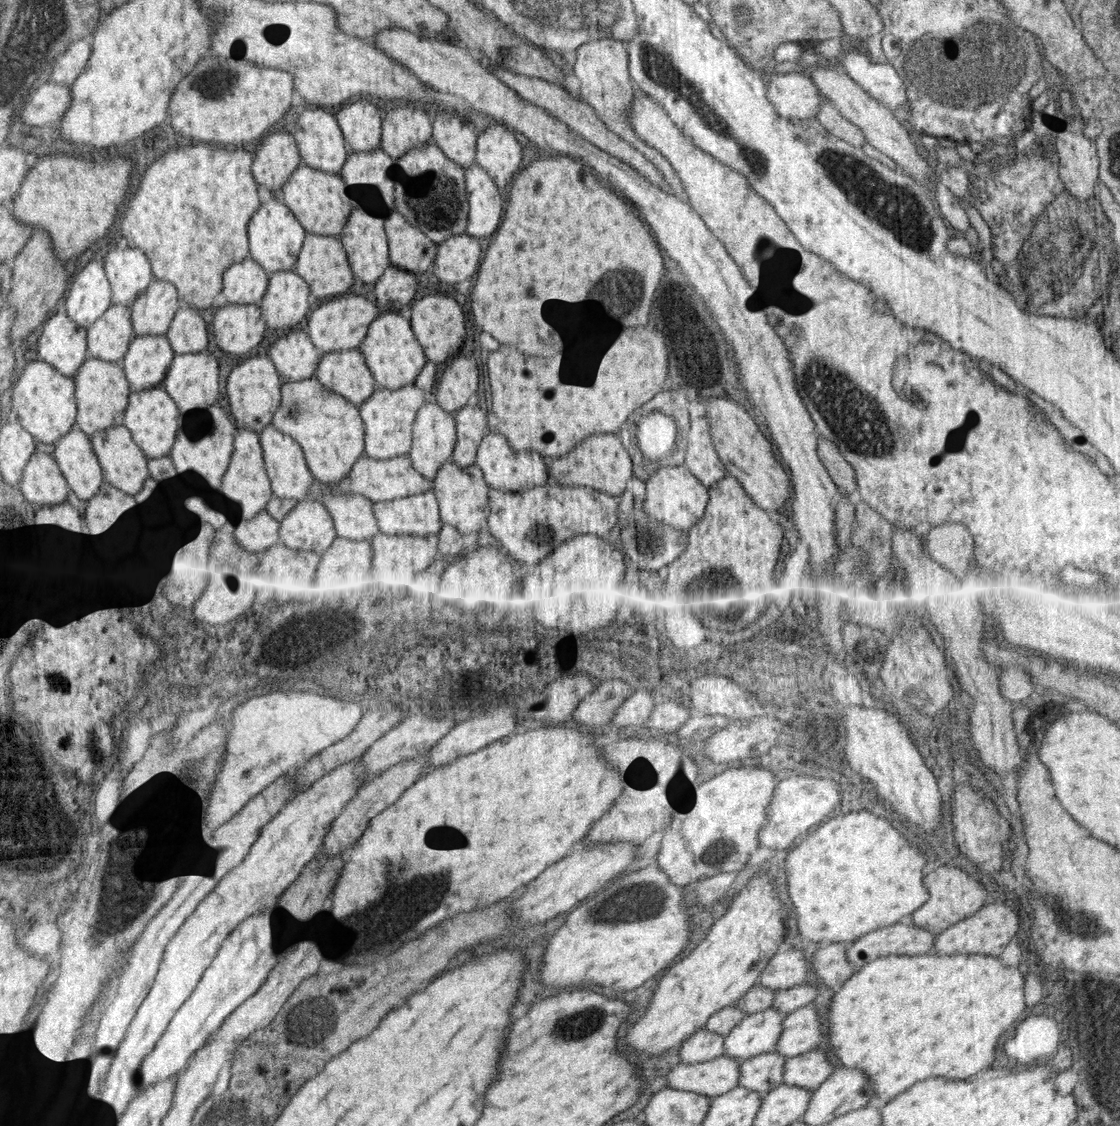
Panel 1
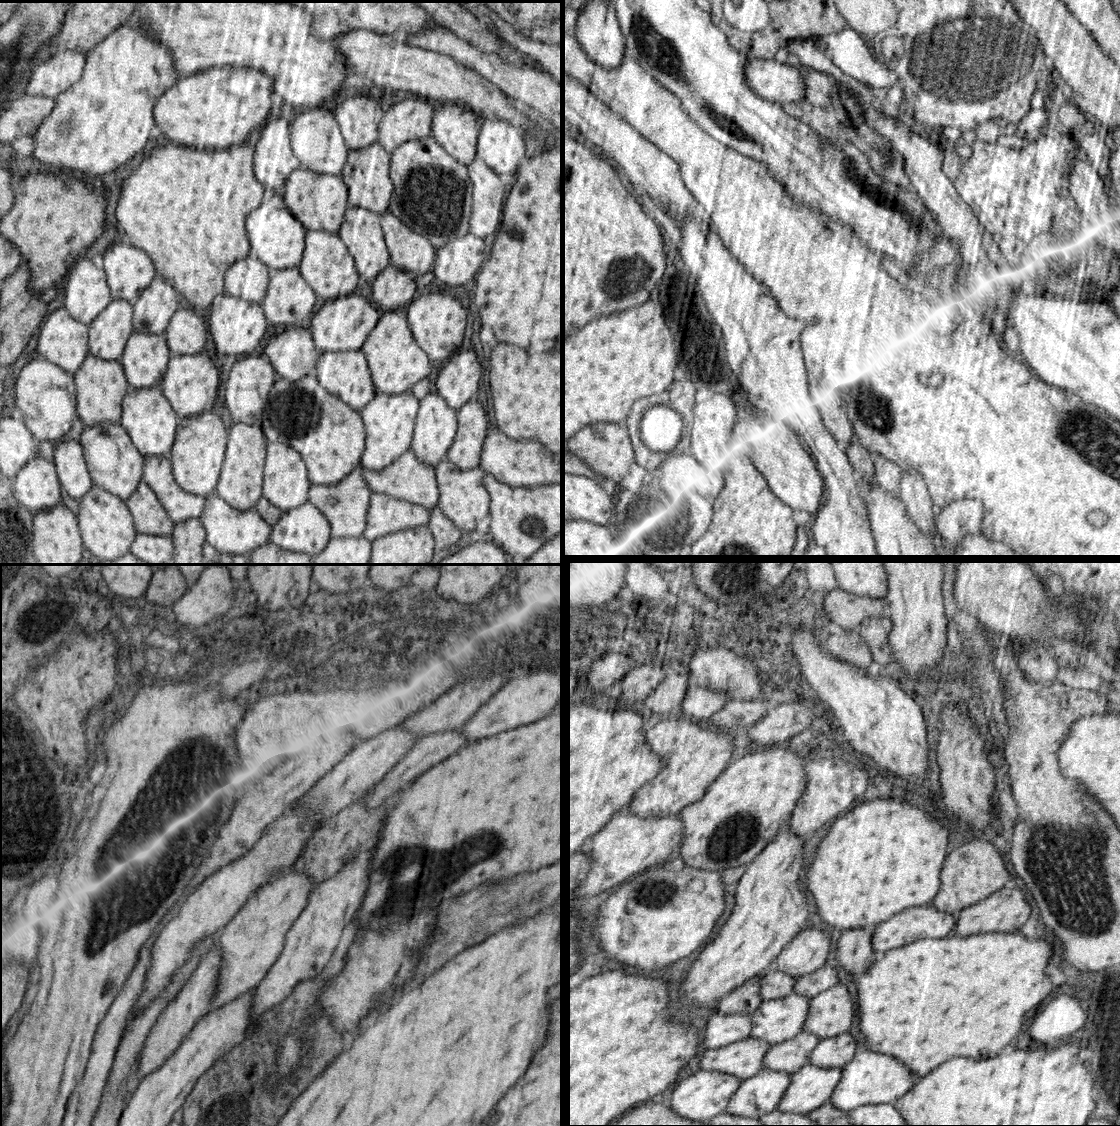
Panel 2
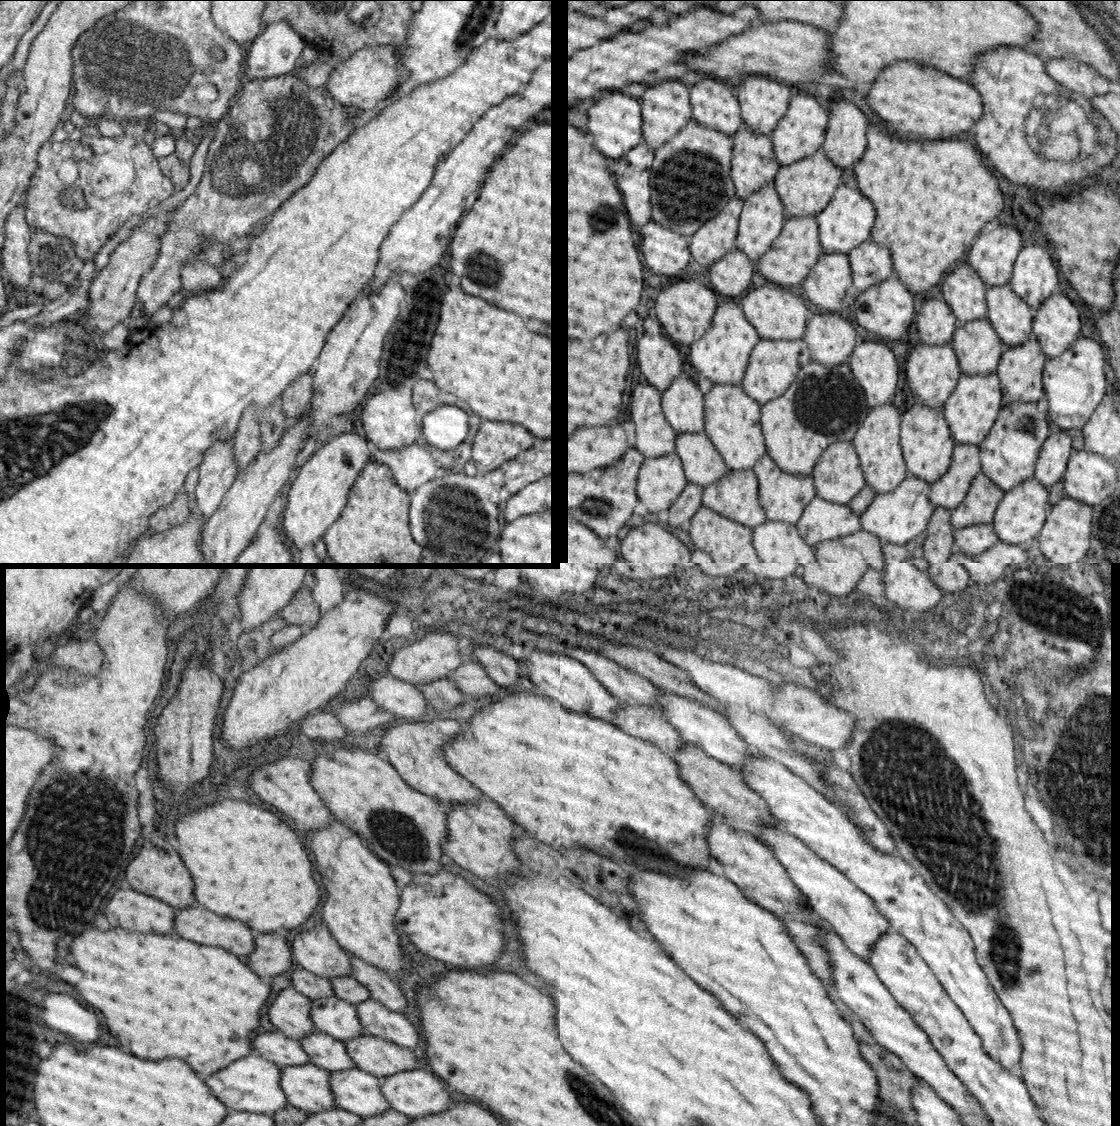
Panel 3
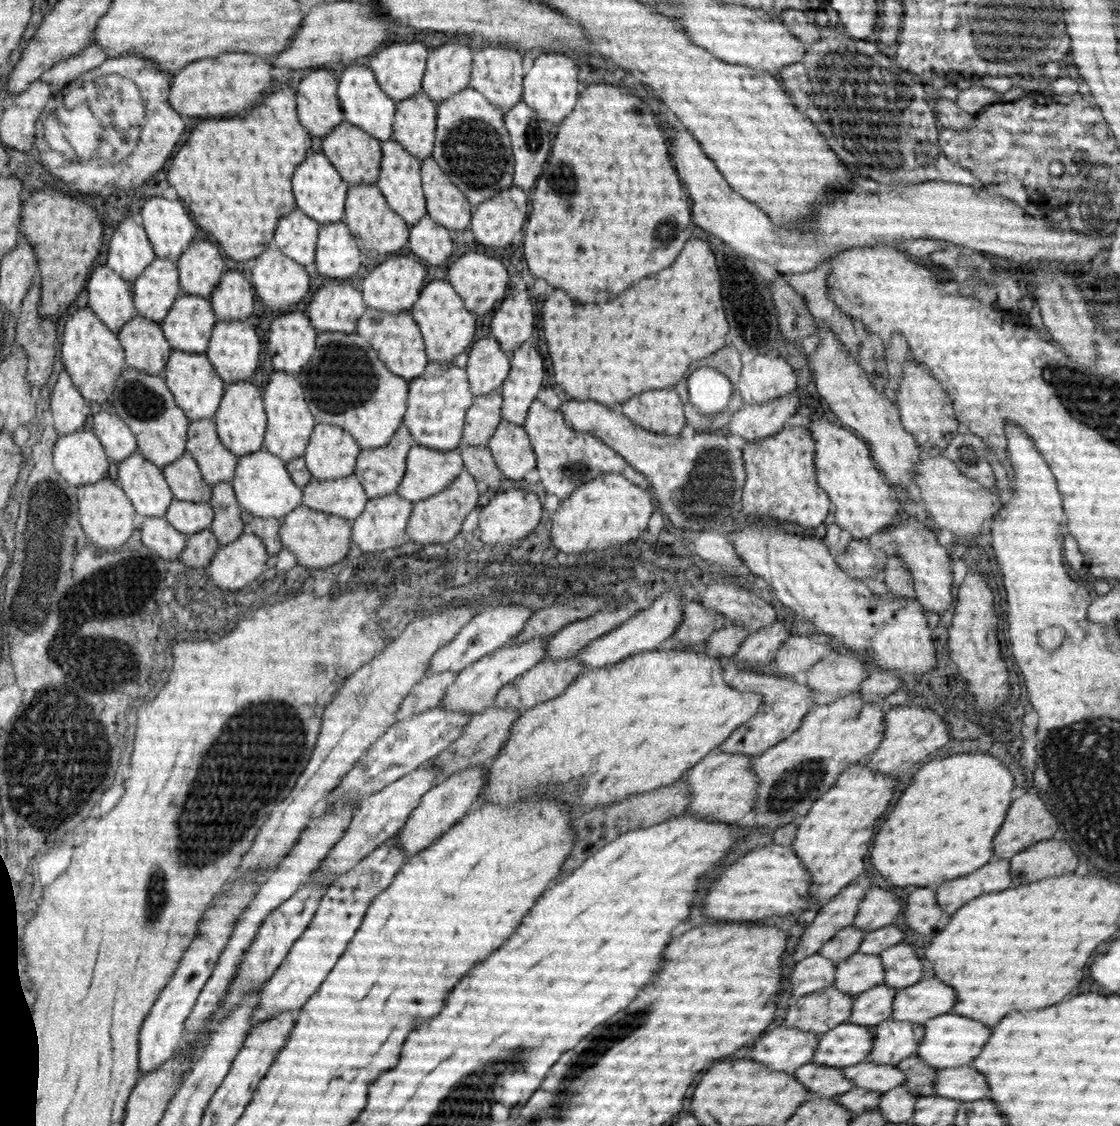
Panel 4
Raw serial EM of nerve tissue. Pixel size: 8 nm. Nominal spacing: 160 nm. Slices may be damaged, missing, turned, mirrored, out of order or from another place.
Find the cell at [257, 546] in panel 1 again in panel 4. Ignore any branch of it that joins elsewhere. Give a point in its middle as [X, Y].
[263, 485]

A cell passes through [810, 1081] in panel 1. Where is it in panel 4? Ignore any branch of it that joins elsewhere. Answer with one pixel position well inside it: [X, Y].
[930, 998]

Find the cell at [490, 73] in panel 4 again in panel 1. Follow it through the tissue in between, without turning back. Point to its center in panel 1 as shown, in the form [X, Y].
[454, 136]

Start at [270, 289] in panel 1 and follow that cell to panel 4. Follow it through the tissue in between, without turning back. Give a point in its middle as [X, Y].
[337, 258]

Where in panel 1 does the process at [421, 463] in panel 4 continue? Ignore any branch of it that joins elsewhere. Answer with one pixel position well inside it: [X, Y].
[418, 515]

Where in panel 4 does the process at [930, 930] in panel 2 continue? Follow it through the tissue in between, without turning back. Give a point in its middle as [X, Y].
[994, 877]

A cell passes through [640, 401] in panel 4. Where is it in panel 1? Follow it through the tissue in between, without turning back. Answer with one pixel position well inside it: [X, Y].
[599, 462]

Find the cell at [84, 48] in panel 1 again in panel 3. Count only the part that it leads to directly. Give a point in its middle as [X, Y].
[1074, 77]

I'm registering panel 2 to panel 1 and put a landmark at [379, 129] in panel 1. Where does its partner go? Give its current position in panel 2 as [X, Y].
[380, 135]

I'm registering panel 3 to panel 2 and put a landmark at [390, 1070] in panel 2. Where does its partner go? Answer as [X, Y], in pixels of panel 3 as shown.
[728, 1071]

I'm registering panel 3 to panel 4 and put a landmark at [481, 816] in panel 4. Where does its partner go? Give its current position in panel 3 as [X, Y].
[680, 838]

